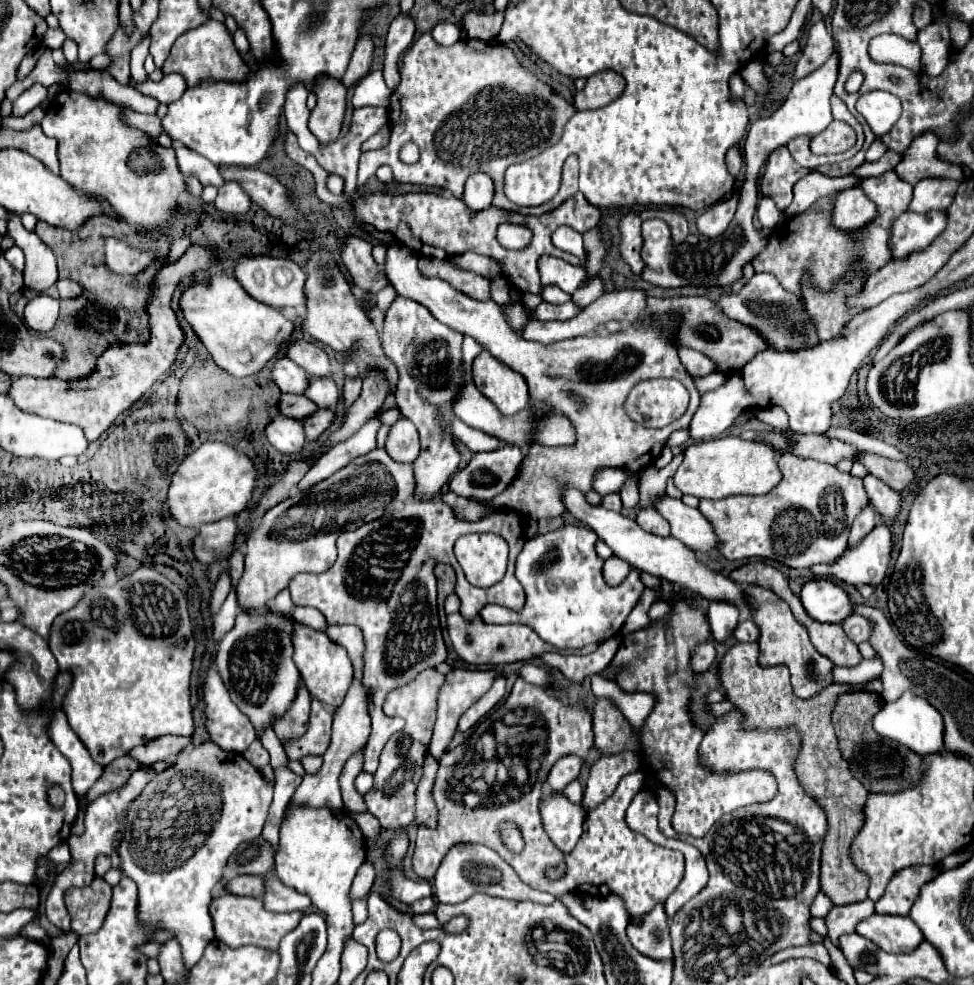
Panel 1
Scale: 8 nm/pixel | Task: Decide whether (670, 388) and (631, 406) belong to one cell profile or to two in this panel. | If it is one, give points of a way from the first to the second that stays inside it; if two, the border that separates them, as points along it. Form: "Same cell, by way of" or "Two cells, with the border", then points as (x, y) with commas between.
Same cell, by way of (639, 390)

